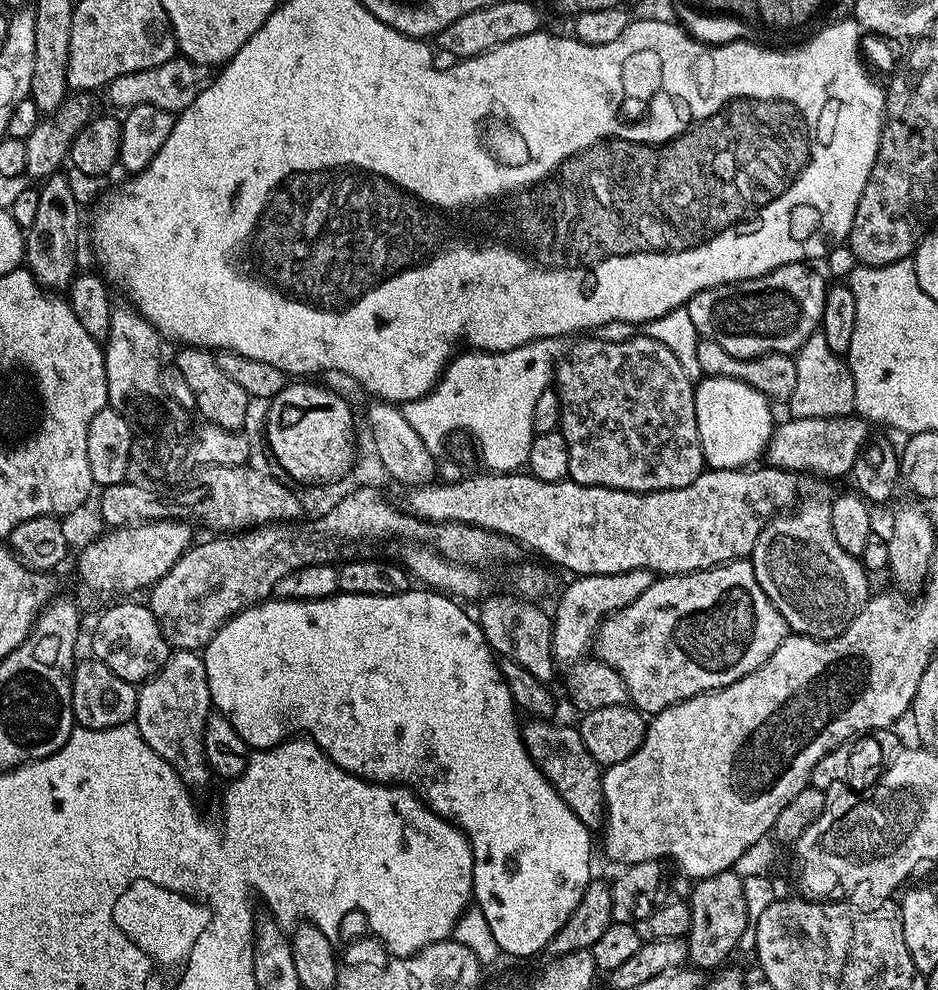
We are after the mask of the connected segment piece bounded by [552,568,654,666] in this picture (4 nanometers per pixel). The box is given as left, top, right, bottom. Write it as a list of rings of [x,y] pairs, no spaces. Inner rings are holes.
[[[626,570],[622,574],[590,574],[589,576],[577,576],[569,579],[569,584],[559,593],[560,601],[556,604],[556,612],[552,616],[552,654],[561,665],[571,666],[578,660],[585,659],[589,655],[590,645],[595,641],[596,631],[600,625],[612,615],[613,612],[621,612],[626,606],[638,598],[638,594],[646,594],[646,590],[652,584],[654,574],[650,570]]]

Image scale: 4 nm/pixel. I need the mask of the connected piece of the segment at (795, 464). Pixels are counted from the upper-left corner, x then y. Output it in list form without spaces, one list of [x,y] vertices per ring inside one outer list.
[[[853,414],[850,416],[797,416],[787,418],[775,425],[766,449],[766,460],[773,468],[785,468],[787,472],[821,472],[824,476],[844,476],[851,473],[858,454],[870,439],[870,425],[867,420]]]

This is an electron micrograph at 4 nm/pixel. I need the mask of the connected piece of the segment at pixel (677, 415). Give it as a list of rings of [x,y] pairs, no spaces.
[[[637,334],[623,340],[622,342],[610,342],[609,340],[602,340],[593,338],[593,340],[584,340],[588,338],[580,338],[572,349],[565,351],[561,355],[555,369],[554,369],[554,387],[556,393],[560,396],[562,402],[562,418],[560,419],[560,427],[558,429],[566,438],[566,446],[570,450],[570,466],[568,467],[568,476],[575,482],[575,484],[589,484],[590,486],[598,486],[599,488],[621,488],[627,492],[661,492],[662,490],[674,490],[682,486],[690,486],[699,478],[701,472],[705,471],[706,465],[704,463],[704,455],[702,454],[702,446],[698,438],[698,418],[694,418],[694,394],[696,393],[694,382],[686,374],[686,370],[682,370],[682,362],[678,362],[678,358],[674,358],[674,354],[670,354],[670,350],[662,342],[658,342],[654,337],[647,334]]]

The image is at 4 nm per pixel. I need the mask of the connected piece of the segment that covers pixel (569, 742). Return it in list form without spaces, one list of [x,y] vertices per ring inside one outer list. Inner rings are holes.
[[[536,720],[533,724],[523,725],[522,735],[529,758],[554,785],[562,802],[566,802],[566,806],[570,806],[572,813],[590,830],[599,829],[604,823],[605,813],[604,791],[600,785],[602,768],[590,754],[590,750],[586,750],[579,727],[567,728],[564,724],[543,724]]]

